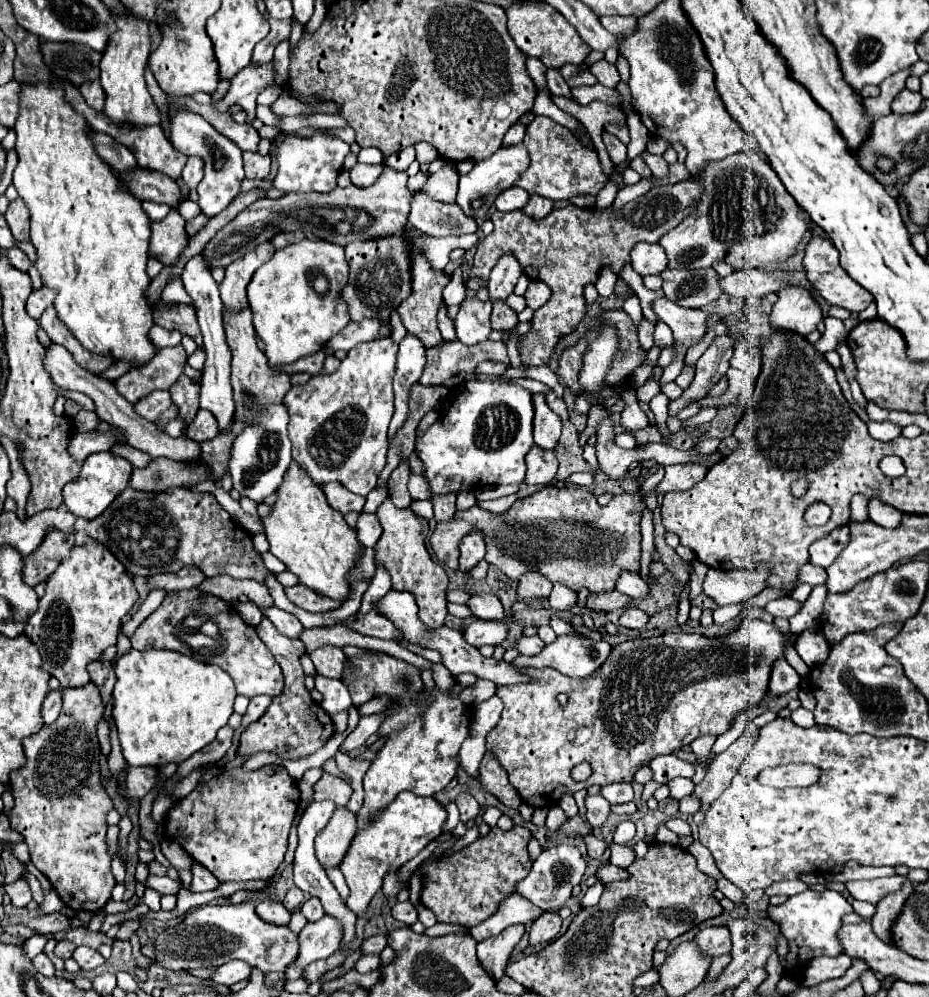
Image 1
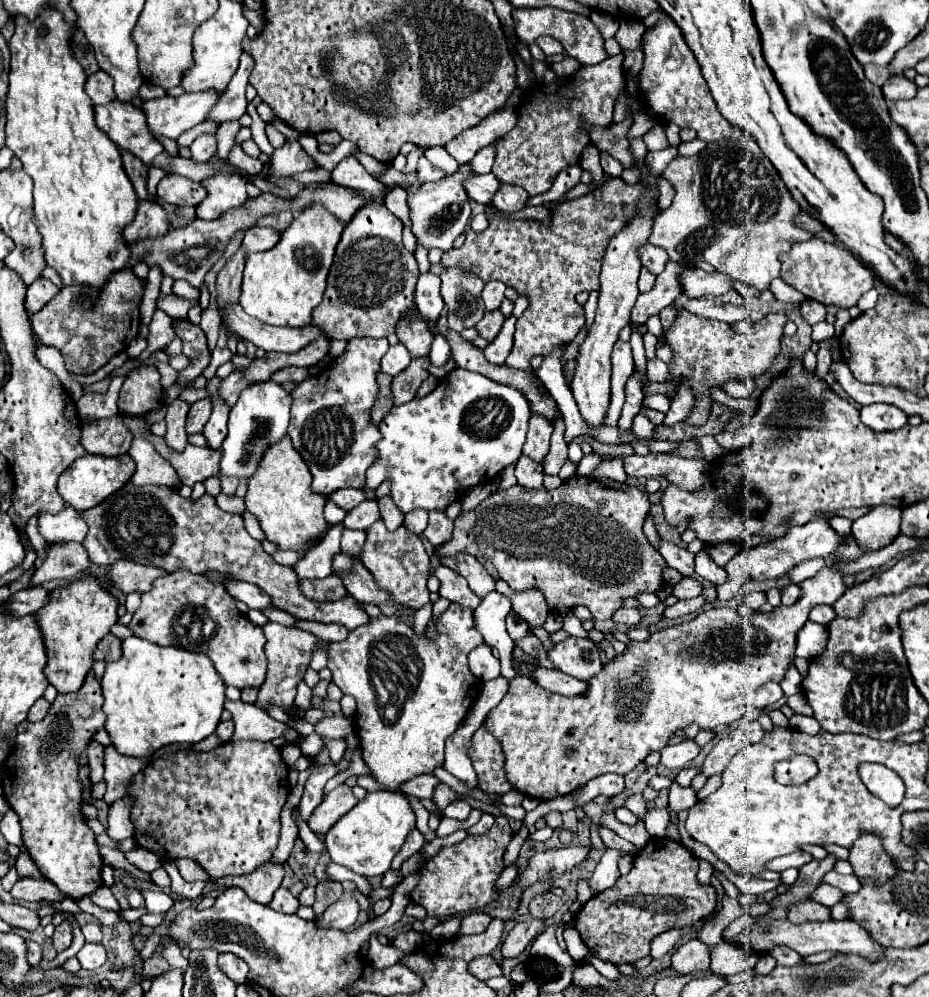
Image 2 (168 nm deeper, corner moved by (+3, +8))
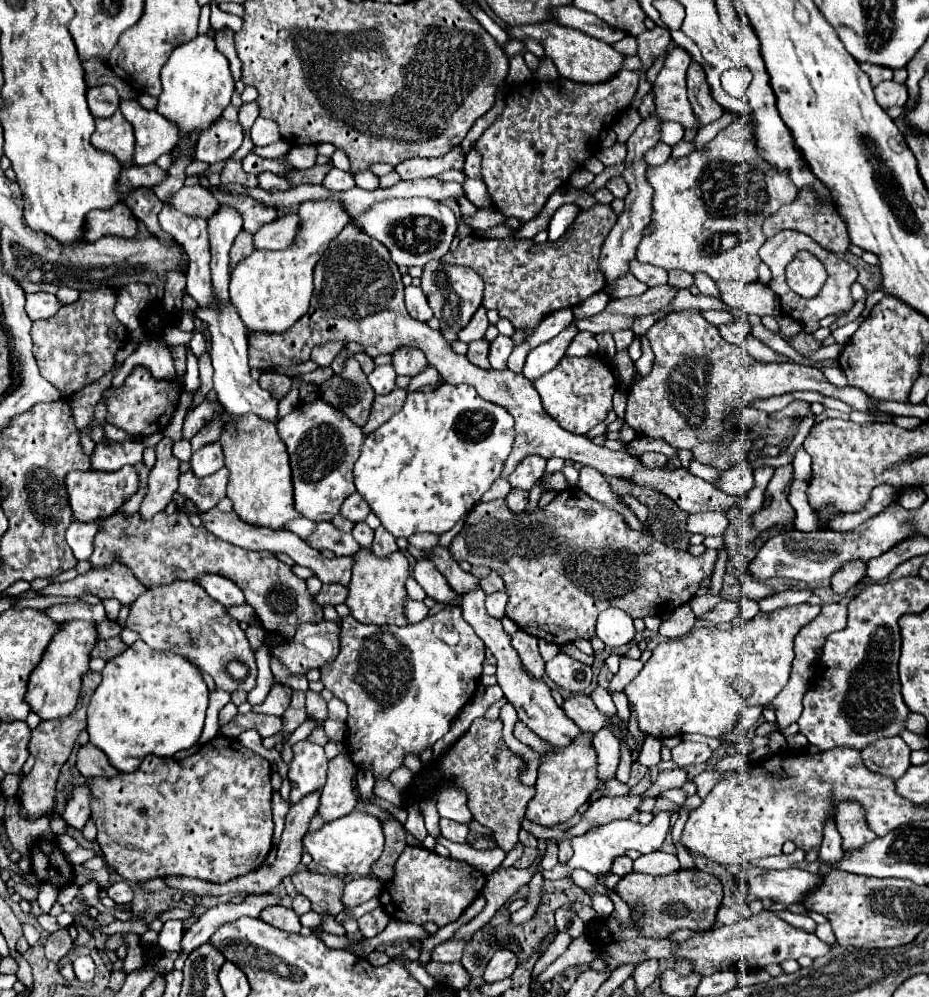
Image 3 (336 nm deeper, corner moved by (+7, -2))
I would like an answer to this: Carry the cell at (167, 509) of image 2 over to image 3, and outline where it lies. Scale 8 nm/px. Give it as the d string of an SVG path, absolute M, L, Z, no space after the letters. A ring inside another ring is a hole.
M115 512L97 522L103 528L95 536L95 552L89 558L95 568L111 562L127 564L145 586L169 584L173 580L195 580L205 572L221 574L243 590L245 600L255 610L261 626L267 632L279 632L285 640L295 636L299 624L323 620L321 606L315 604L305 580L297 578L291 566L283 564L271 552L253 552L219 540L217 536L211 536L207 528L191 526L187 514L175 512L167 516L165 512L159 512L151 520L141 520L139 514L123 516L121 512Z

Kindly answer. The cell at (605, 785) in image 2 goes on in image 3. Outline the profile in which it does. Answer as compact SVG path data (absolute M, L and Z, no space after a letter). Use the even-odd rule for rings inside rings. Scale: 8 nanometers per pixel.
M613 778L613 780L609 780L607 782L607 786L605 786L605 796L627 796L629 794L629 784L625 784L625 782L619 782L617 778Z

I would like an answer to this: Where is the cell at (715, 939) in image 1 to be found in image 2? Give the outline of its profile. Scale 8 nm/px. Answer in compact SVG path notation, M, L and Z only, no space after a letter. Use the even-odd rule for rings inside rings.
M699 938L687 940L671 958L671 968L677 974L709 970L709 964L711 964L711 946L699 942Z

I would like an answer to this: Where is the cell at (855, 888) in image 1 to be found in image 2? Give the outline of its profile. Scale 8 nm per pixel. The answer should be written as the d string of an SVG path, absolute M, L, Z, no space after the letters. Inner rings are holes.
M833 870L825 874L823 882L827 882L827 884L839 888L843 894L855 894L855 892L859 892L859 888L861 888L861 880L859 880L855 874L843 876L843 874L837 874L837 872L833 872Z

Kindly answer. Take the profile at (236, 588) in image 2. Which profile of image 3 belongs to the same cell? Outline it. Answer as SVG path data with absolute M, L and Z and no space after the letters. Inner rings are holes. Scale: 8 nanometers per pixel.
M203 574L199 576L199 580L195 580L199 586L203 586L203 590L217 600L223 606L239 606L245 604L245 596L243 592L225 576L215 576L215 574Z

